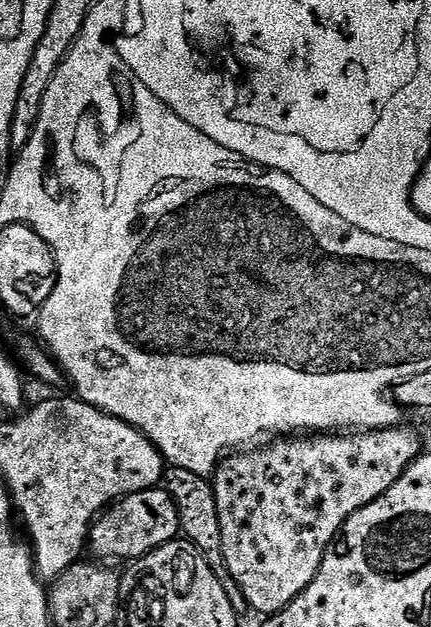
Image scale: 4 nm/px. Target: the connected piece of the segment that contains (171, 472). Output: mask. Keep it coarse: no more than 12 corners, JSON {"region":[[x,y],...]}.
{"region":[[169,466],[163,487],[180,535],[201,553],[233,607],[246,602],[221,549],[212,483]]}

